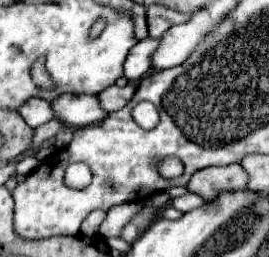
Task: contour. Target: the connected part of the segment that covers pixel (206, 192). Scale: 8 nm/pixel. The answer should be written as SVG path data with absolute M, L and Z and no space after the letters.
M225 165L225 167L207 167L197 171L189 181L189 191L199 193L207 201L215 199L223 191L247 189L247 173L241 165Z

